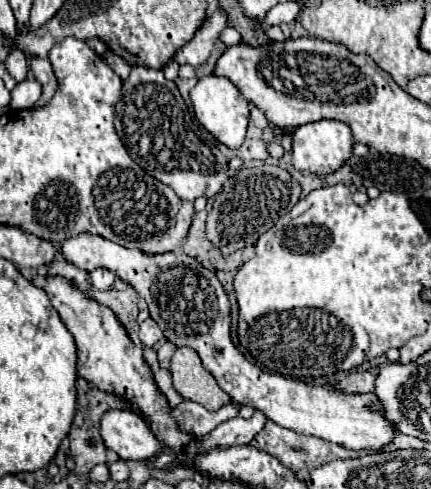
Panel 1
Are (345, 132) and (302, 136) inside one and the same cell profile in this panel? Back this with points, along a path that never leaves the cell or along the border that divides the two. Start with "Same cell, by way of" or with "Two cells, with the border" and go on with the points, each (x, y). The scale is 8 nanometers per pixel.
Same cell, by way of (339, 125), (328, 132)

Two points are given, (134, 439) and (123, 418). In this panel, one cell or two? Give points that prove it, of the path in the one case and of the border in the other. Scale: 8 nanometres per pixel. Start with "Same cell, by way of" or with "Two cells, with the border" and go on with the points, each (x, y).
Same cell, by way of (127, 432)

